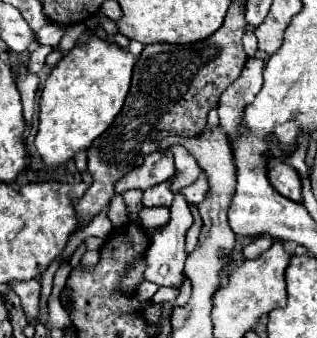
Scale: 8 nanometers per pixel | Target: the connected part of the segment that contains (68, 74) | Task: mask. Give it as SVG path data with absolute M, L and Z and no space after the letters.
M91 37L87 45L73 47L49 73L39 99L39 131L35 147L45 165L63 165L103 135L123 107L131 85L135 57L115 43Z

